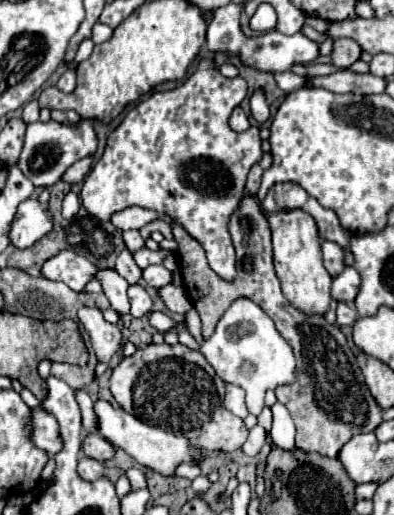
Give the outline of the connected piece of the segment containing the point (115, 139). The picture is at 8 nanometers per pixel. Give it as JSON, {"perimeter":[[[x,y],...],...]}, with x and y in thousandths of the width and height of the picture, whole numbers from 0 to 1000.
{"perimeter":[[[510,118],[510,122],[505,122],[505,134],[500,134],[459,169],[444,169],[444,173],[434,173],[434,177],[398,177],[398,181],[378,184],[368,196],[358,196],[348,208],[338,208],[338,212],[322,219],[322,227],[312,231],[312,239],[277,262],[272,285],[266,285],[256,309],[236,320],[231,336],[226,336],[226,340],[216,344],[216,351],[211,351],[211,367],[206,367],[211,402],[216,402],[236,421],[246,421],[246,425],[256,425],[256,429],[277,429],[277,421],[282,421],[287,414],[312,410],[312,406],[322,406],[327,398],[348,398],[348,402],[368,402],[368,406],[393,406],[393,410],[424,414],[424,417],[434,417],[444,429],[454,429],[454,433],[470,441],[470,449],[475,449],[490,464],[500,464],[500,468],[515,476],[536,522],[541,522],[561,542],[591,546],[602,534],[602,505],[596,487],[591,487],[591,476],[586,476],[586,464],[581,464],[576,437],[581,437],[581,421],[602,410],[602,398],[612,394],[612,383],[622,379],[622,348],[627,348],[627,336],[632,336],[637,320],[657,317],[657,313],[662,313],[662,301],[668,301],[657,250],[627,250],[622,258],[596,258],[596,254],[581,247],[581,239],[576,239],[586,212],[602,208],[607,200],[596,200],[596,204],[581,204],[581,200],[576,200],[571,212],[566,212],[566,192],[617,192],[622,184],[627,184],[627,161],[622,161],[612,150],[596,150],[596,153],[566,150],[566,146],[541,130],[536,118]]]}

